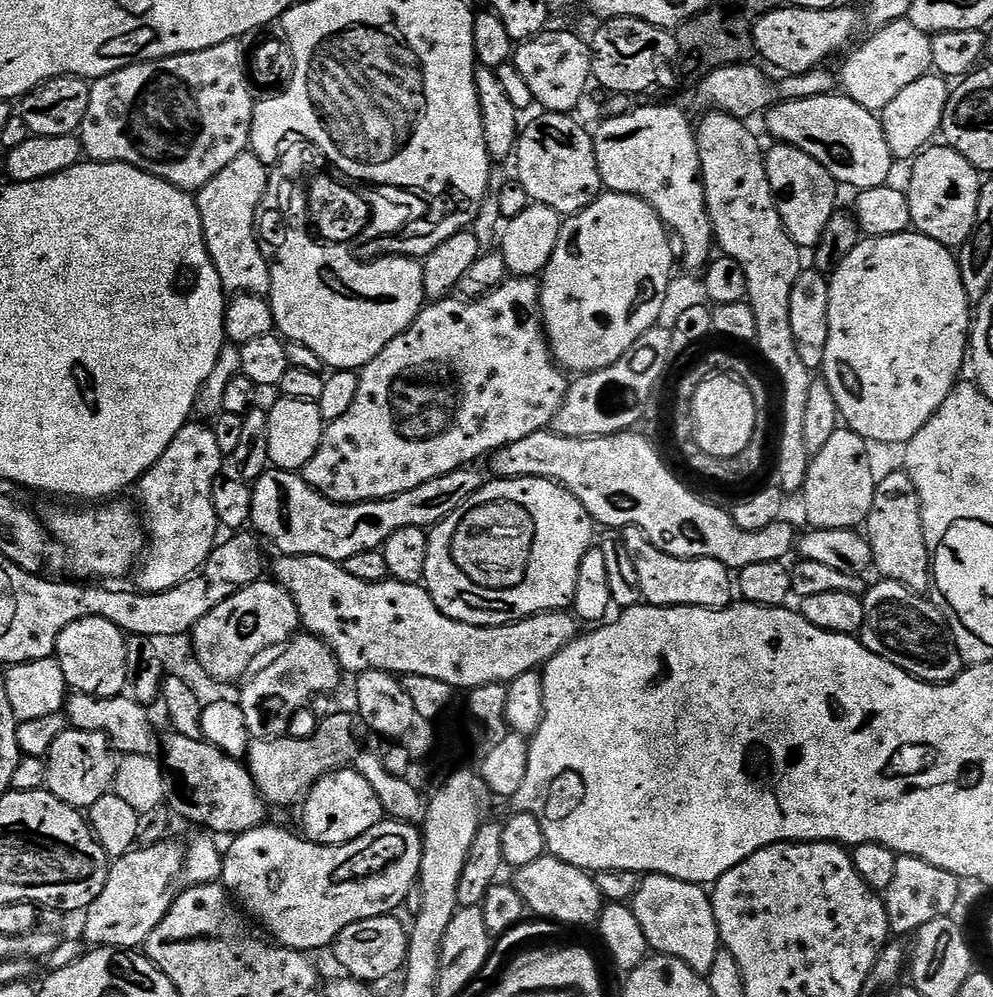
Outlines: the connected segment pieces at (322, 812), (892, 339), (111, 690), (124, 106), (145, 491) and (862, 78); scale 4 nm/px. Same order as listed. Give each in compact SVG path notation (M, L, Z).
M351 767L329 772L322 777L302 801L304 808L303 835L309 841L323 845L346 844L365 834L371 827L385 819L382 802L370 787L370 782L362 778Z
M909 230L893 236L874 236L861 239L860 244L852 253L842 261L835 272L831 273L830 302L828 303L828 325L830 334L826 342L826 358L822 369L822 379L830 386L830 394L834 394L834 402L840 411L840 419L847 427L856 432L863 440L876 444L900 444L907 446L930 422L930 418L946 402L946 398L952 393L958 381L961 379L960 371L965 371L966 357L970 352L970 329L974 319L974 308L970 303L966 288L962 286L960 277L960 265L953 249L934 242L934 238L926 238L921 232Z
M82 618L62 630L56 643L54 659L61 664L67 687L73 693L81 692L108 700L111 696L123 693L127 648L126 634L118 626L114 626L114 622L106 622L106 618Z
M227 40L218 46L210 46L201 52L187 52L181 56L167 56L164 60L149 60L147 64L132 64L129 68L123 68L117 72L111 72L108 76L102 76L92 84L90 90L90 106L86 110L86 118L80 123L79 137L83 155L89 161L97 164L129 164L143 172L149 172L152 176L162 178L170 182L176 188L185 190L198 190L210 178L217 176L234 158L238 158L250 148L250 130L257 101L254 99L248 85L248 66L246 63L246 48L240 40Z
M189 422L166 446L162 458L150 466L146 475L138 481L140 504L138 512L142 517L142 527L146 533L146 551L142 563L135 569L135 587L141 592L165 592L182 582L186 582L210 558L213 548L218 543L216 532L220 528L214 514L214 482L222 474L226 458L218 450L218 441L214 439L211 427L204 422Z
M907 18L888 23L871 34L872 36L845 60L842 70L840 69L840 84L845 95L864 109L877 113L883 111L912 82L929 75L933 69L933 46L929 33L918 30Z

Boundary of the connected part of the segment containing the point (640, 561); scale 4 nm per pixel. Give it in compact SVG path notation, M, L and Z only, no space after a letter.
M625 528L622 539L630 558L634 562L634 570L638 570L641 597L649 604L656 604L659 608L673 608L674 606L702 606L703 608L727 608L734 600L734 576L727 566L717 560L702 558L701 560L683 560L677 556L666 554L658 550L644 536L641 528Z

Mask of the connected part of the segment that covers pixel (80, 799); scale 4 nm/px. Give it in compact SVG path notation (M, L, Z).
M69 727L62 734L58 734L54 746L50 746L48 751L47 791L53 792L59 800L69 804L71 808L77 810L92 808L94 802L98 802L98 798L107 796L113 791L113 781L118 775L115 758L117 759L107 736L103 736L101 732L83 732Z

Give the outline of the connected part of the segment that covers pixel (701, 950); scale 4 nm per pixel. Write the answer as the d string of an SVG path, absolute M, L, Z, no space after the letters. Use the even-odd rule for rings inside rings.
M648 874L641 879L640 889L632 897L630 907L653 953L678 958L699 976L707 977L710 966L714 966L714 958L722 951L722 945L718 922L714 922L712 897L701 885Z

